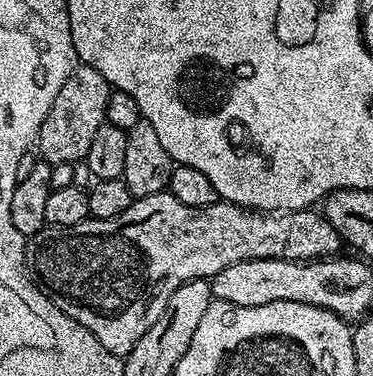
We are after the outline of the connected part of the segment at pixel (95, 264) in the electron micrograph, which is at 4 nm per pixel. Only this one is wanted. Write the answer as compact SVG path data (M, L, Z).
M162 192L134 198L127 212L118 218L88 217L71 228L50 226L40 230L25 243L25 268L29 277L63 313L83 324L107 352L124 356L143 340L143 332L159 320L175 288L196 278L213 278L215 272L223 272L223 268L243 260L278 258L311 262L314 258L334 257L342 246L337 230L325 219L324 213L313 208L262 212L220 200L209 206L188 206L175 200L173 194Z

